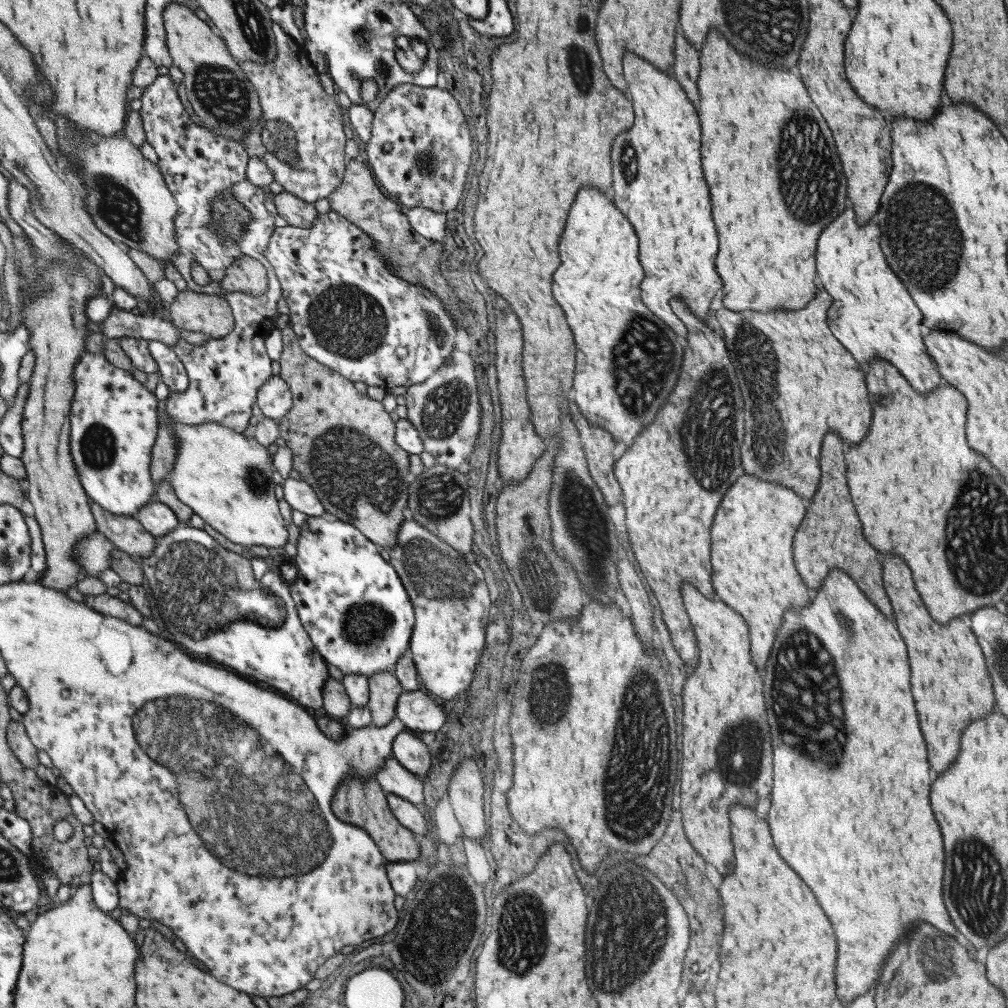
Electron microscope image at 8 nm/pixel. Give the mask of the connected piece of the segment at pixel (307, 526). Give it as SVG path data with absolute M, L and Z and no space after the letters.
M327 515L317 517L307 517L305 522L299 527L299 537L296 546L296 554L293 557L292 564L297 569L295 580L288 584L294 607L301 621L301 626L305 629L309 640L315 647L315 650L322 656L322 659L327 664L332 664L338 668L343 675L358 674L363 675L365 678L375 674L376 672L390 672L394 671L397 657L407 654L408 640L412 631L414 623L414 612L409 597L405 589L401 585L397 573L394 568L383 561L383 558L377 553L375 545L365 538L353 525L339 521L337 518L332 518Z

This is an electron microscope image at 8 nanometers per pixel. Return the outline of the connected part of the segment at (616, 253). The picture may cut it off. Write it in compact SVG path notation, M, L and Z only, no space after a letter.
M581 188L571 204L571 210L569 210L569 216L567 216L567 224L565 224L565 230L561 234L561 240L559 240L559 258L561 258L561 264L559 268L552 274L551 292L556 303L563 311L564 319L569 325L569 330L572 332L572 337L575 345L574 354L574 371L572 376L573 387L573 402L577 405L581 416L589 424L593 424L606 430L613 438L614 443L621 443L625 446L633 445L633 439L642 431L643 426L647 426L649 422L653 422L655 414L659 412L659 408L665 404L665 392L671 392L671 388L675 386L675 380L677 380L677 374L679 374L679 366L681 366L681 356L683 356L683 344L684 340L679 340L679 336L673 332L661 322L657 320L639 300L639 282L643 278L643 269L638 261L638 240L634 233L633 227L630 222L615 208L612 203L610 193L599 192L596 188Z

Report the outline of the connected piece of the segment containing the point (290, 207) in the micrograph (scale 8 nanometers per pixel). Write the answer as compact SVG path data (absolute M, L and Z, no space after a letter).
M285 191L275 194L272 202L277 214L292 227L309 228L318 215L313 203L307 203Z

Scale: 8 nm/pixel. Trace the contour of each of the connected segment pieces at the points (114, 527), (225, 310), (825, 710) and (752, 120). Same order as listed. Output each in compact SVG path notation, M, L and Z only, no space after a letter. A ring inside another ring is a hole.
M91 499L89 500L89 509L96 530L108 538L115 549L130 555L137 555L140 558L149 556L156 539L134 517L111 514Z
M187 289L177 291L167 316L177 328L212 337L228 335L234 325L232 312L222 296Z
M833 569L829 571L827 576L823 576L822 585L819 590L815 590L810 594L815 594L813 600L810 599L805 605L805 608L795 608L795 610L785 611L783 616L783 622L781 622L781 628L777 630L777 636L775 636L775 642L773 642L773 648L771 648L771 654L769 654L769 660L765 664L765 676L763 676L763 704L767 708L767 726L769 726L769 736L771 736L771 750L773 750L773 788L771 788L771 808L767 812L767 826L770 830L772 843L774 844L777 854L787 862L787 866L797 874L801 876L801 880L809 886L809 890L813 892L817 904L821 906L821 910L825 912L825 916L829 918L831 922L831 928L833 928L833 934L835 934L835 942L837 942L837 966L835 966L835 984L837 984L837 998L841 1000L841 1004L847 1004L849 1000L861 996L863 992L867 992L879 978L879 972L881 972L881 964L885 960L885 956L889 954L889 948L895 946L895 942L899 938L903 938L917 922L927 922L931 926L935 926L937 930L949 934L949 936L955 936L955 928L953 924L949 922L949 916L945 912L945 906L943 906L943 900L941 900L941 876L943 876L943 842L941 842L941 834L939 834L939 828L937 828L937 822L933 820L933 814L931 814L931 808L929 808L929 768L927 768L927 754L925 754L925 742L921 738L921 732L919 732L919 726L917 726L917 716L915 716L915 708L913 708L913 700L911 700L911 692L909 692L909 668L907 668L907 654L905 654L905 644L903 640L899 638L897 630L881 616L881 612L877 612L877 608L873 608L873 604L865 598L865 595L857 588L857 585L853 582L853 579L843 573L841 570ZM799 702L805 702L805 712L799 712Z
M711 30L699 56L699 80L697 80L697 92L699 92L699 124L701 124L701 170L709 188L709 200L711 200L711 218L715 222L717 230L717 256L715 256L715 272L721 276L723 282L723 308L733 312L743 310L757 310L757 312L769 312L769 310L801 310L813 296L815 296L815 244L819 232L837 218L837 214L845 208L845 178L839 166L839 158L831 140L831 132L825 126L821 114L809 100L805 86L801 80L797 80L791 72L781 70L769 70L757 62L751 62L749 58L739 56L717 30Z

